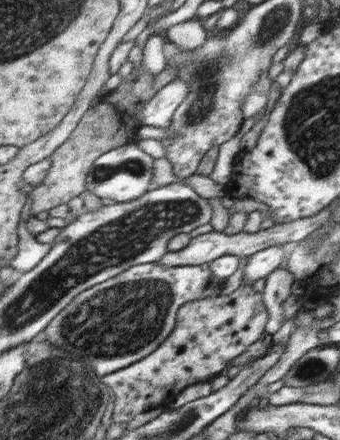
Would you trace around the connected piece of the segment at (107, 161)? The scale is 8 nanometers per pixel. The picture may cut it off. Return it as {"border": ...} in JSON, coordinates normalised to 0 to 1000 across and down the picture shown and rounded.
{"border":[[[400,325],[347,334],[285,359],[256,402],[256,436],[291,448],[303,461],[362,461],[406,455],[447,430],[453,405],[453,361],[429,350]]]}

